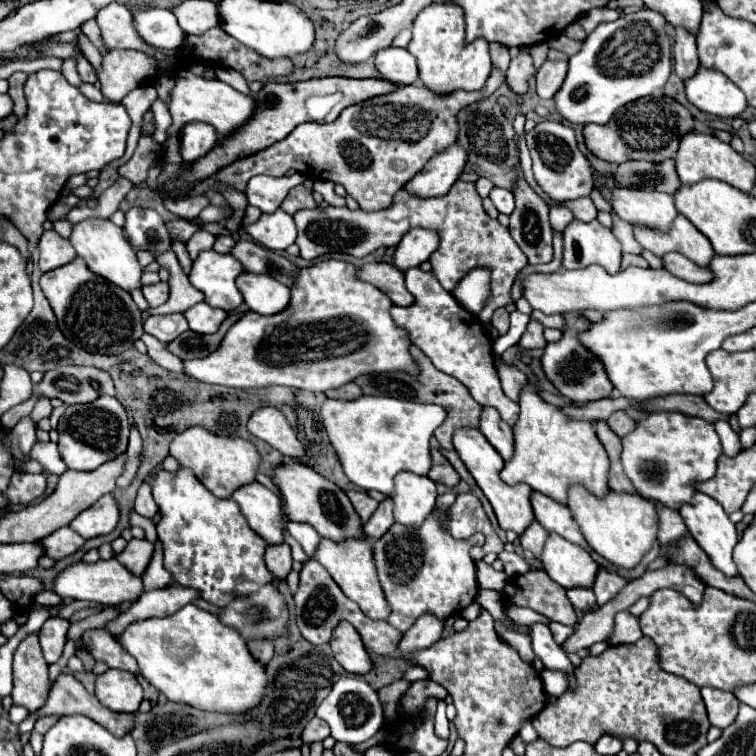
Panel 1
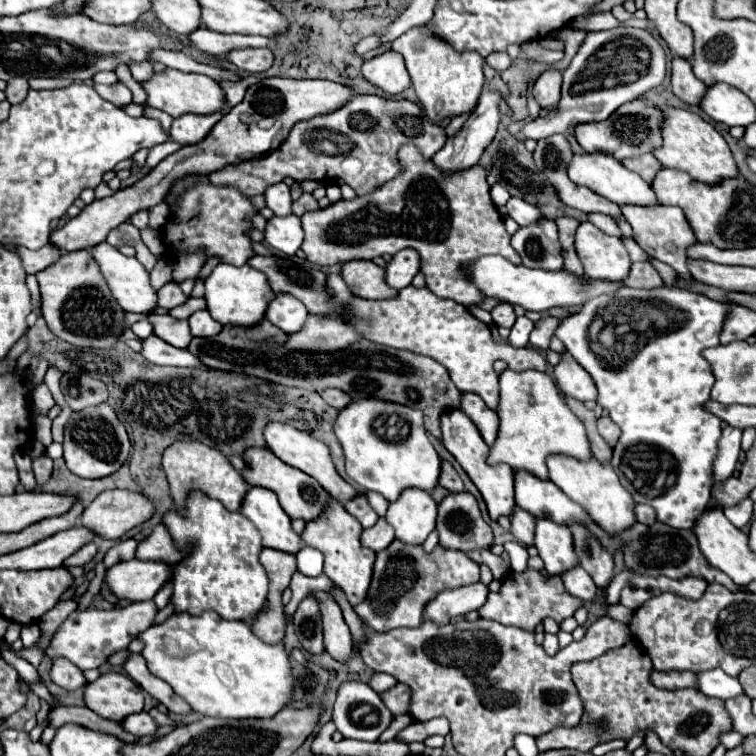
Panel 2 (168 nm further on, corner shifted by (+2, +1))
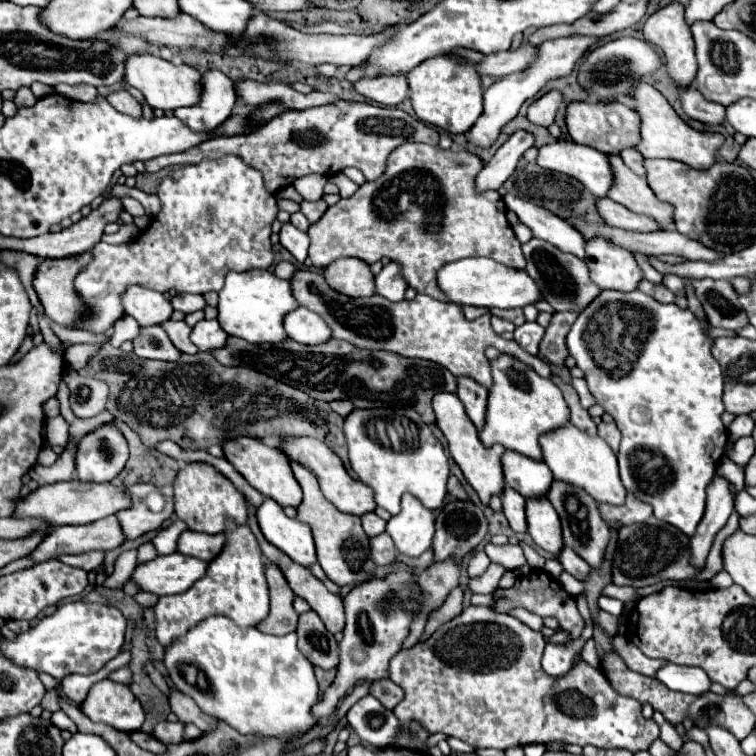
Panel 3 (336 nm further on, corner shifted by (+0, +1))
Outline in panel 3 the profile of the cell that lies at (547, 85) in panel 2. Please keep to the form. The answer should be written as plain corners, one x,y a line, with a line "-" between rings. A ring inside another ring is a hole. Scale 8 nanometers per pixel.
547,92
539,100
535,100
529,110
527,110
527,120
535,126
549,128
555,120
555,112
561,104
561,94
559,92

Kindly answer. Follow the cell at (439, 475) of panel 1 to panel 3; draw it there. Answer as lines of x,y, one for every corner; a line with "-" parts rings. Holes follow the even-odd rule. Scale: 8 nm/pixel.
451,474
449,476
449,484
447,484
447,488
449,488
449,494
451,494
451,498
455,498
455,500
467,500
467,492
463,490
463,486
461,486
461,482

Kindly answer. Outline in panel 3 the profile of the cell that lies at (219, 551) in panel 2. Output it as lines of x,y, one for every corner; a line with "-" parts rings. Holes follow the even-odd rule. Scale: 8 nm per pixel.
227,524
227,544
223,552
209,564
207,574
193,584
185,594
163,596
153,606
155,612
155,636
159,644
169,646
173,640
183,638
193,626
209,616
221,614
237,622
239,626
257,626
269,614
269,592
263,572
263,554
257,546
257,538
249,526

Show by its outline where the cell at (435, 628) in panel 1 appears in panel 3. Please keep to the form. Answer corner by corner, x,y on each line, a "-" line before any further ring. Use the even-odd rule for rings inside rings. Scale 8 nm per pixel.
491,562
489,568
485,570
483,576
477,576
477,578
469,578
469,584
467,584
467,590
471,592
477,592
477,594
493,594
501,576
507,572
507,568
503,568
501,564
495,564

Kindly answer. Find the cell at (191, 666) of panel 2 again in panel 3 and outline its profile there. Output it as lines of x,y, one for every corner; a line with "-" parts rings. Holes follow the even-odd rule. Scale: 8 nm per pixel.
211,616
207,620
203,620
197,628
189,630
187,638
183,642
173,642
171,646
165,648
165,668
169,670
169,678
171,678
171,684
187,694
189,698
193,698
201,710
205,710
205,714
211,714
213,718
217,720
223,720
227,722
229,726
233,726
235,730
239,730
241,734
255,734
255,736
273,736
273,738
285,738
285,736
293,736
293,734
307,734
311,728
317,726
317,718
311,714
311,708
319,702
319,684
317,684
317,678
315,678
315,672
313,672
313,664
303,656
303,652
297,648
297,634
291,632
291,634
285,634
285,636
269,636
269,634
263,634
259,632
257,628
241,628
237,626
233,620
225,618
225,616

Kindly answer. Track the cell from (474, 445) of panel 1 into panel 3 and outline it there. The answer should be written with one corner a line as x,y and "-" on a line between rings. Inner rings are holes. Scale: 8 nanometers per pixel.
451,392
435,394
433,396
433,410
435,410
435,416
437,416
437,426
449,442
449,452
451,452
453,460
457,462
465,480
473,486
473,490
477,492
481,502
489,504
489,498
493,494
499,494
503,484
505,484
503,470
501,470
501,454
505,452
505,448
503,446
485,448
485,446
481,446
481,442
477,442
477,428
469,420
469,416
467,416
467,412
465,412
457,394
451,394

